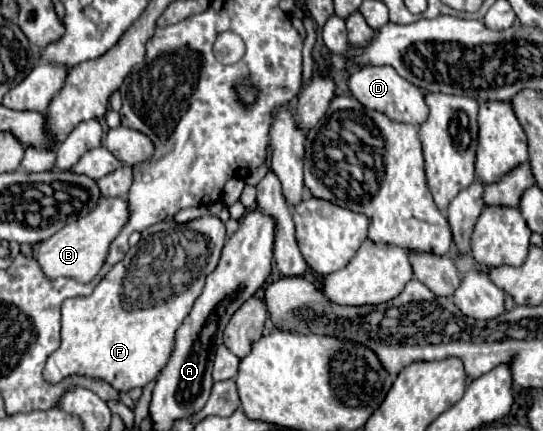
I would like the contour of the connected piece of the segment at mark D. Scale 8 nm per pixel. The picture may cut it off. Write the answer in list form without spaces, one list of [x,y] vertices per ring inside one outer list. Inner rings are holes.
[[[382,65],[382,67],[360,67],[360,69],[356,69],[348,79],[348,89],[366,109],[380,111],[394,121],[402,121],[402,123],[410,123],[410,125],[422,125],[428,117],[424,93],[416,85],[412,85],[404,77],[400,77],[392,67]]]

